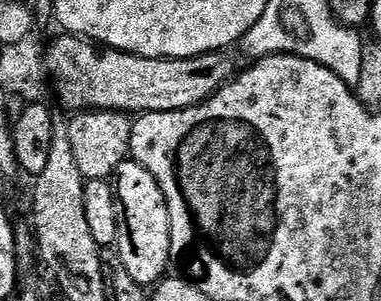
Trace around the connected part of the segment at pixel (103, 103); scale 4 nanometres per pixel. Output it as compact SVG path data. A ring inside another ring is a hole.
M68 33L48 44L45 69L50 80L57 82L57 95L69 113L79 111L124 111L144 113L147 111L178 111L197 107L210 99L220 87L225 86L239 66L229 56L228 50L212 51L209 55L196 55L190 59L145 59L142 55L132 55L126 51L116 51L113 47L98 45Z

